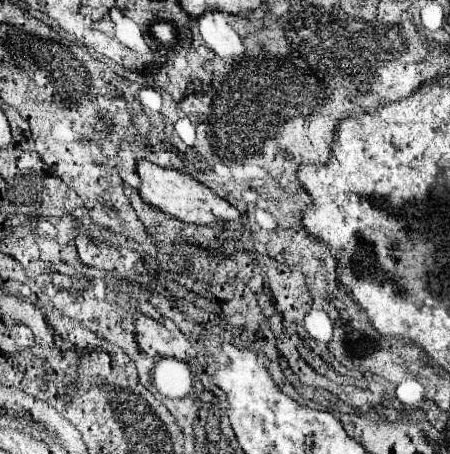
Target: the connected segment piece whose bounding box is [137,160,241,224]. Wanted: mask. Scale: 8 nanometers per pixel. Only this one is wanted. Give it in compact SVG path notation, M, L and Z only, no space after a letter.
M139 160L137 174L141 178L141 188L139 188L141 198L147 204L159 208L169 218L189 222L189 224L213 224L213 222L239 220L239 216L241 216L241 212L235 206L231 206L227 200L219 198L215 192L211 192L207 186L199 184L195 178L191 178L185 172L161 168L161 166L155 166L147 160Z

